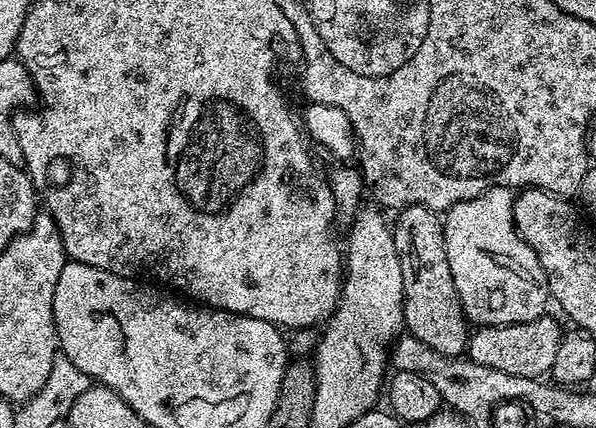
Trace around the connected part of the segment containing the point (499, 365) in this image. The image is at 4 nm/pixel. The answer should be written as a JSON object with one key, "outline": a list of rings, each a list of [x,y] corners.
{"outline":[[[550,315],[537,317],[528,323],[478,327],[471,332],[468,357],[469,360],[492,367],[496,371],[504,371],[504,375],[542,379],[549,374],[556,355],[556,347],[560,347],[562,342],[563,332],[563,326],[558,326]]]}

